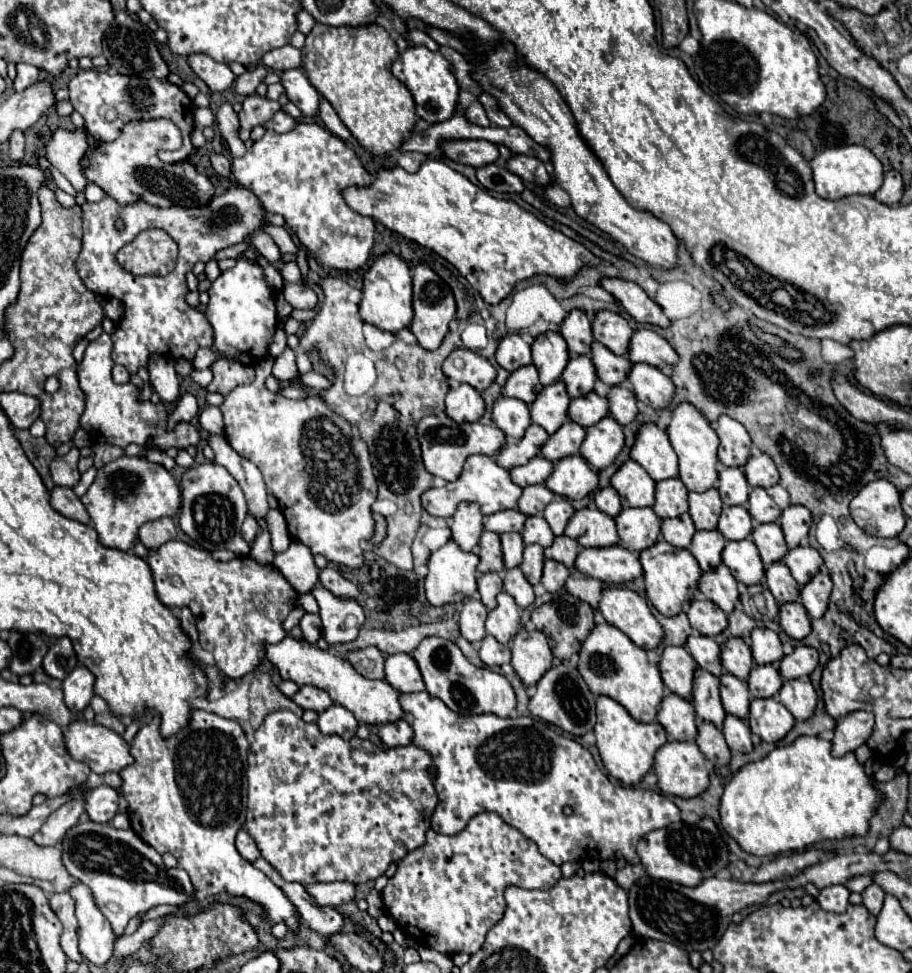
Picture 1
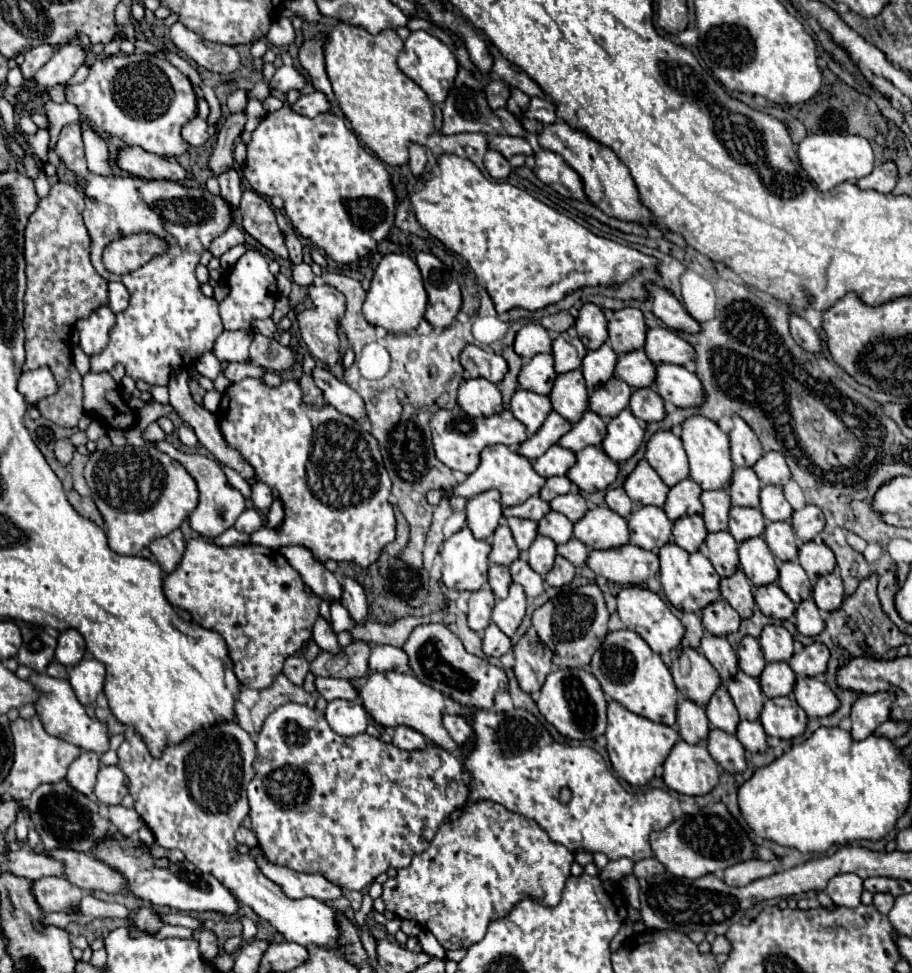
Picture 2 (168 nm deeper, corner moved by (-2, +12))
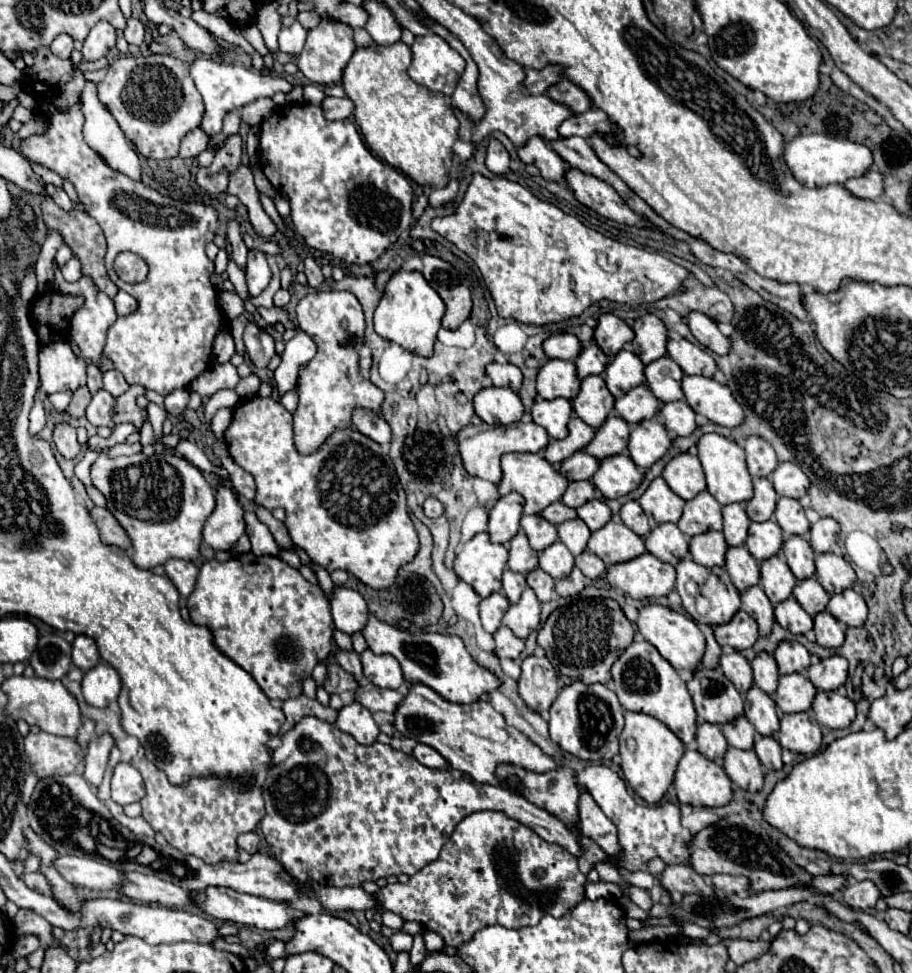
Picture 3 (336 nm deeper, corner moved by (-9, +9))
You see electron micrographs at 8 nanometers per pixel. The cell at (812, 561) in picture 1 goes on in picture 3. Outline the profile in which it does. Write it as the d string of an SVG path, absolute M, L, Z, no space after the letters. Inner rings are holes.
M819 553L815 555L815 579L829 595L833 595L853 585L855 571L843 557L837 557L835 553Z

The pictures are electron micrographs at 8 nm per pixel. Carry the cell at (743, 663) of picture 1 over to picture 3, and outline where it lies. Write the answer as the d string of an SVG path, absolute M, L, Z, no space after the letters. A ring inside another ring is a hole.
M761 651L755 655L755 659L751 661L751 667L753 667L753 683L767 691L769 695L775 693L775 687L779 683L779 669L777 669L777 663L773 659L773 655Z

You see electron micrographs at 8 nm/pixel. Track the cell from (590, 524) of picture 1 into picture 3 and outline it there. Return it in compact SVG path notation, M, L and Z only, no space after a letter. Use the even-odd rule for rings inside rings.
M611 519L599 531L593 531L587 543L587 549L593 551L605 565L621 563L645 553L643 539L633 533L623 521Z

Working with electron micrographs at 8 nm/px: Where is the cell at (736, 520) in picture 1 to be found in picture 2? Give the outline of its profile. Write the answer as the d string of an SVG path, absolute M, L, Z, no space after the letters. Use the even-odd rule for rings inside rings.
M732 508L730 510L730 534L740 544L744 540L762 536L766 528L766 518L756 508Z

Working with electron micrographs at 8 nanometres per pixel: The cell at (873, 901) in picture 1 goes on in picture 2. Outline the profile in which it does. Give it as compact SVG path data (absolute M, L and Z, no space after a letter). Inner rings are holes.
M876 894L874 896L874 906L882 912L882 914L888 914L892 910L892 904L894 904L894 896L892 894Z

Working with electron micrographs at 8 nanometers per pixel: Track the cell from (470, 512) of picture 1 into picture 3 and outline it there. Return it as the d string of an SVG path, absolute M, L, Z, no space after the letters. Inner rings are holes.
M509 493L497 499L489 509L487 533L491 543L507 543L519 531L519 519L523 513L523 497L519 493Z

